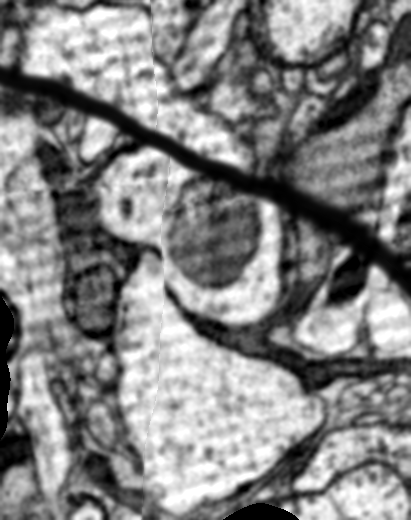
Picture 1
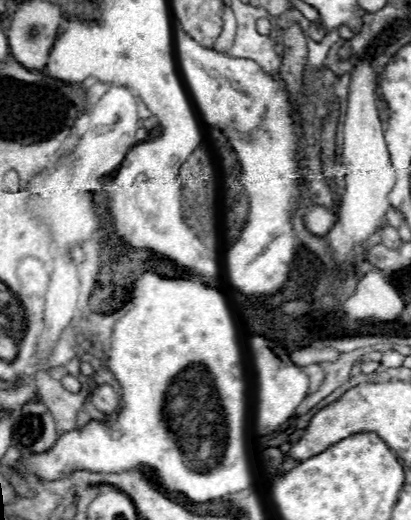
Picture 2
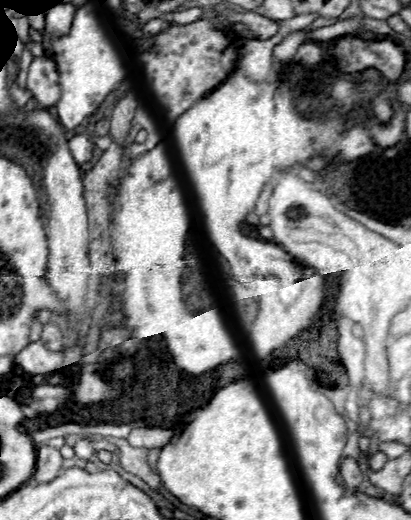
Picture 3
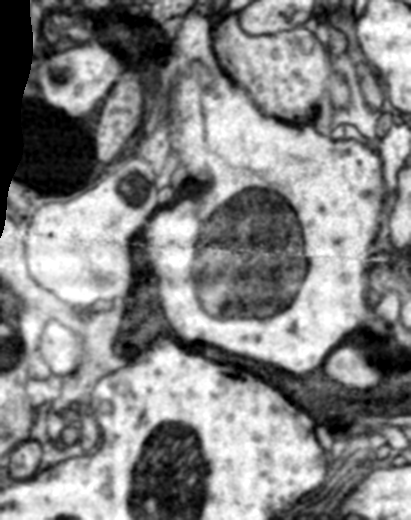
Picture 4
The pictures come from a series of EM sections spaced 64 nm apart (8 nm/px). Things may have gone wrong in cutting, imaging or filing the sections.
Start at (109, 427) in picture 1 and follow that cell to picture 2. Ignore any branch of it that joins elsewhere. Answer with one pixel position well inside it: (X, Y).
(104, 398)

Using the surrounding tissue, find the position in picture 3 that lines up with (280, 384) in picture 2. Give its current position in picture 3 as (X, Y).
(180, 462)

